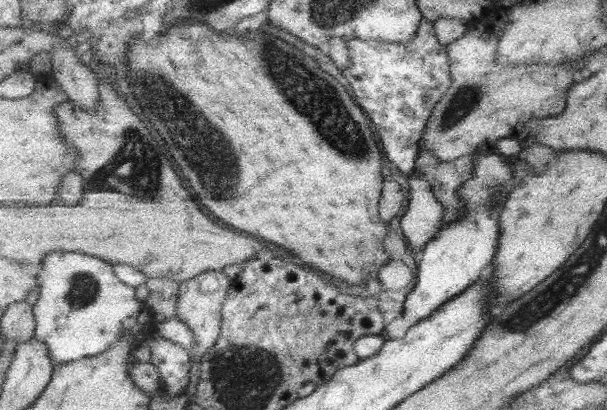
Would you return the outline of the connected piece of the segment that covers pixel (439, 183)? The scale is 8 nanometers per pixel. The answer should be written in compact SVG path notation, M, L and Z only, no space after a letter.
M425 149L416 160L415 172L421 173L430 182L434 195L440 199L445 208L443 224L461 222L467 216L467 205L460 197L460 186L474 177L476 169L476 154L456 158L445 162L438 159L433 152Z

